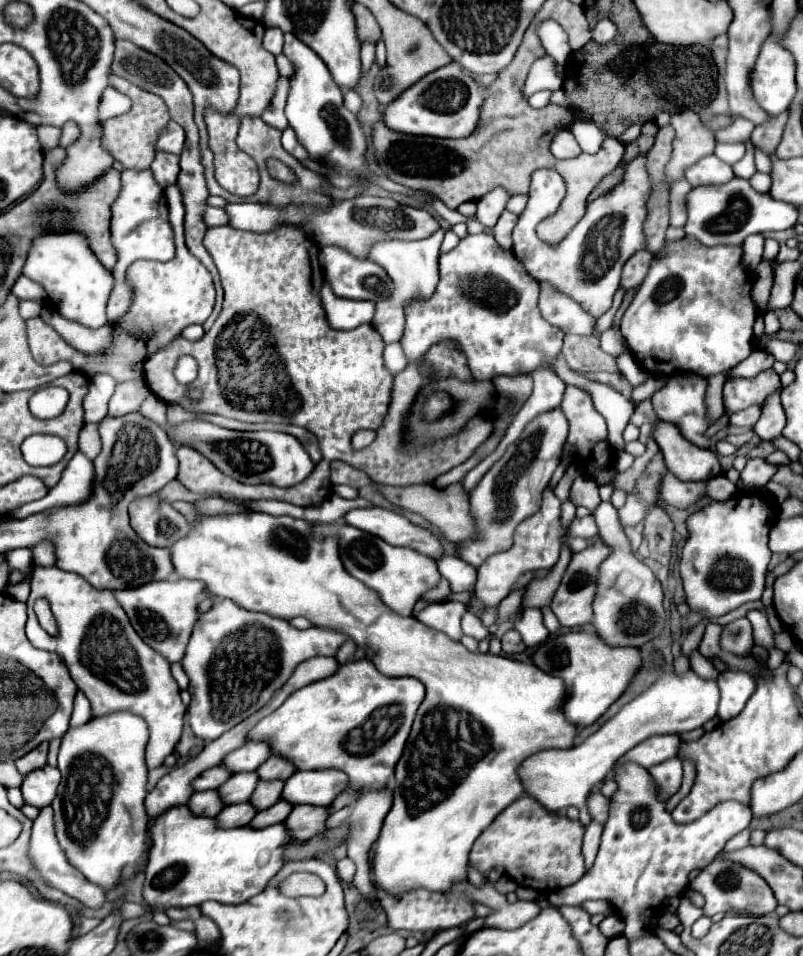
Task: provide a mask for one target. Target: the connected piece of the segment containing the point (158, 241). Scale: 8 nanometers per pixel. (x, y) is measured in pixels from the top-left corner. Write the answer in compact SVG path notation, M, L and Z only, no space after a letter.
M124 170L122 190L118 200L112 204L112 244L118 252L114 276L114 290L108 300L108 322L114 324L130 308L132 290L126 282L126 270L136 260L166 262L174 258L174 232L168 222L168 206L162 186L154 180L152 170Z

